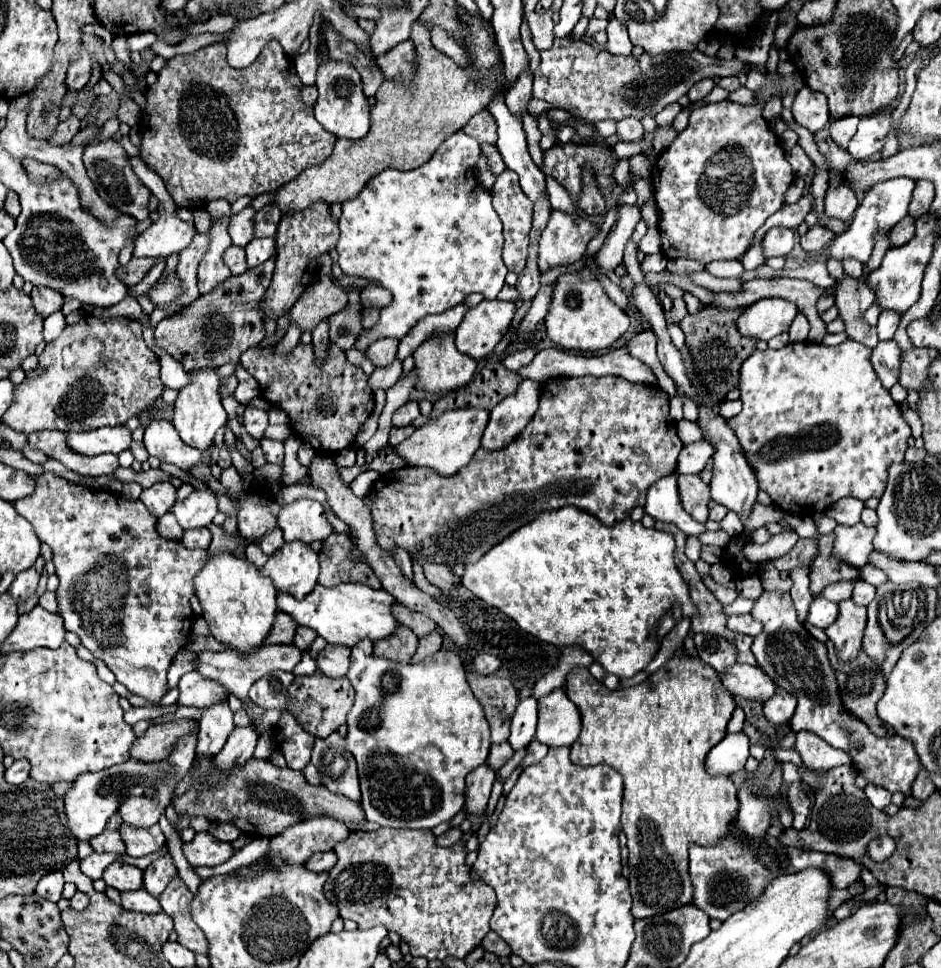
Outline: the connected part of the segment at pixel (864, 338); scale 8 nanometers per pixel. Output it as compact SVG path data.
M847 275L837 283L835 307L845 323L845 333L849 339L855 339L867 347L875 347L879 341L877 329L863 323L863 313L873 305L873 301L873 291L865 285L865 281Z

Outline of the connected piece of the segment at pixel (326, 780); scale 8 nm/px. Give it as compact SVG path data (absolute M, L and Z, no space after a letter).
M337 731L325 739L315 739L313 759L311 763L323 777L323 785L333 791L349 797L351 801L361 801L359 779L357 779L357 763L353 755L345 749L345 737Z

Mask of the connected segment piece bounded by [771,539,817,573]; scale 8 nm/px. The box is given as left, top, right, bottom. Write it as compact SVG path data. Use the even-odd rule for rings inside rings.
M799 539L797 545L789 553L785 553L779 559L773 559L771 565L779 571L791 573L793 569L803 567L803 565L811 567L815 557L817 557L817 539Z

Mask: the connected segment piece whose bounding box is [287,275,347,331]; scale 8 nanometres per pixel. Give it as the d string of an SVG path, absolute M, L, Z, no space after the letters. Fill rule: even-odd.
M321 275L317 283L305 289L301 299L289 309L287 317L301 331L311 331L319 321L345 309L345 305L347 305L345 289L333 285L333 281L327 275Z

